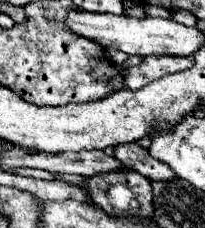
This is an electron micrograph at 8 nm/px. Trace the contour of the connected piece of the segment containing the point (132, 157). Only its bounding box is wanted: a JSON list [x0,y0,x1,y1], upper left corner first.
[115,143,175,181]

